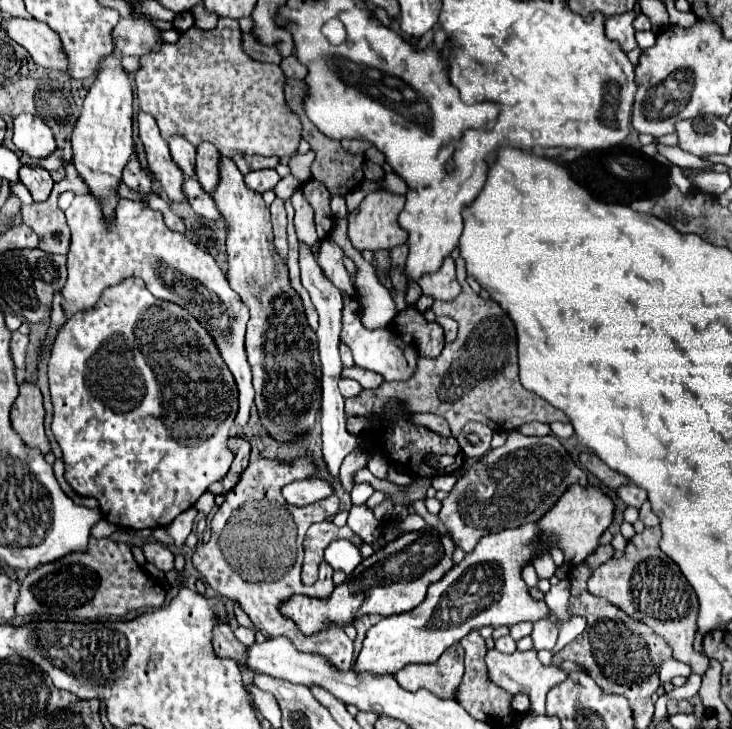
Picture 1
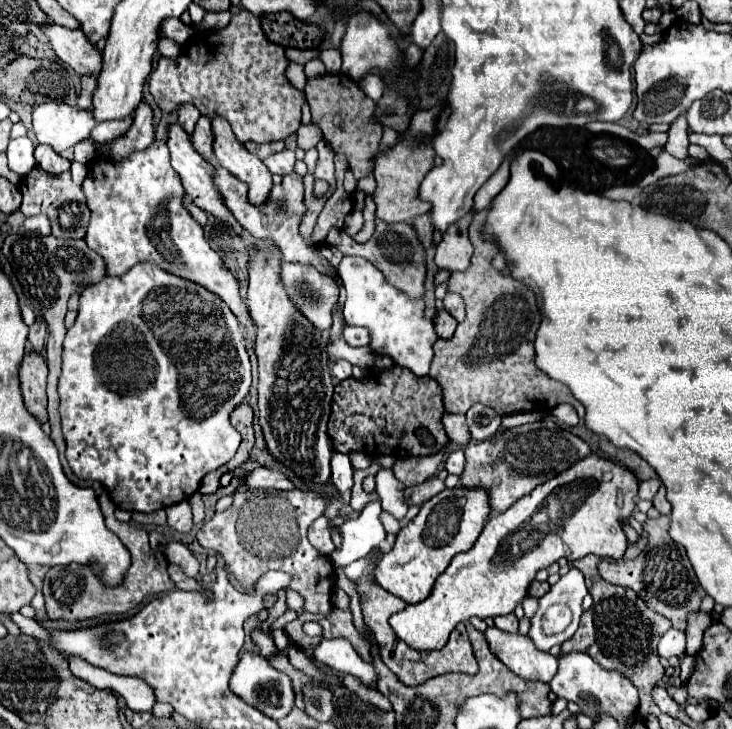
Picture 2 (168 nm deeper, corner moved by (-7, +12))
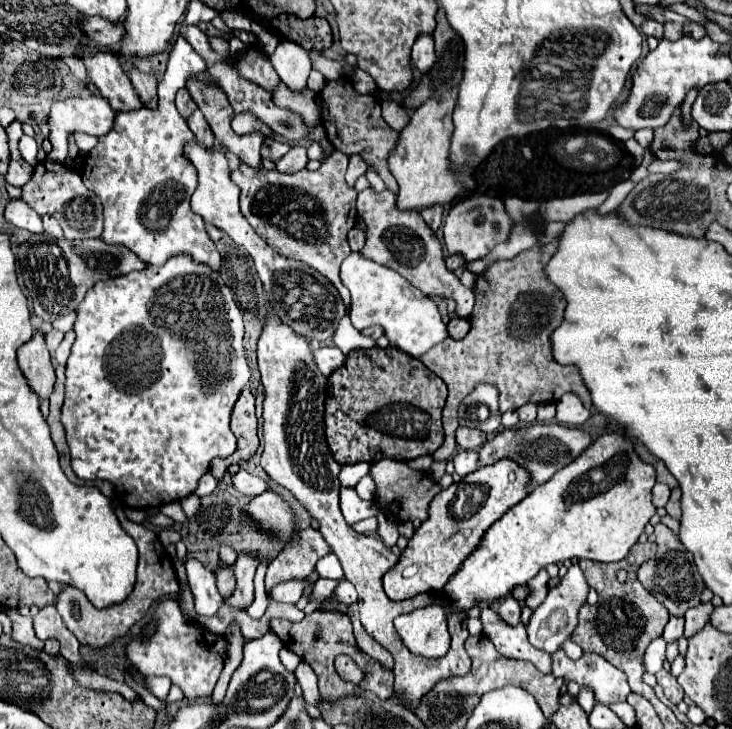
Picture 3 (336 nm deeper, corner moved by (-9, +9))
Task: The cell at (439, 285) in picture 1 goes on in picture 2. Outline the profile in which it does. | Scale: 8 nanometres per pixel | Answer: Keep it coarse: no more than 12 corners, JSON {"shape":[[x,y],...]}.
{"shape":[[471,214],[449,226],[435,252],[437,268],[463,272],[473,246]]}

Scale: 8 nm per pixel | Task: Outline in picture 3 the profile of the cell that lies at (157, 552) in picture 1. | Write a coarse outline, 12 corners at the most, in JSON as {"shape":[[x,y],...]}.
{"shape":[[187,559],[195,613],[217,615],[223,597],[215,575],[197,559]]}

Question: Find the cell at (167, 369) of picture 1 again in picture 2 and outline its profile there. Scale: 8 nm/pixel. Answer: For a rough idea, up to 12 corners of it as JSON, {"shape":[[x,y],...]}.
{"shape":[[141,262],[81,294],[59,414],[121,510],[191,498],[251,386],[233,312]]}

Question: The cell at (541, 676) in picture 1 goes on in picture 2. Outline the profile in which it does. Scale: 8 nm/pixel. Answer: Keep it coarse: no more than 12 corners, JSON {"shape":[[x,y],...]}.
{"shape":[[485,630],[491,652],[517,676],[549,684],[559,660],[529,636]]}

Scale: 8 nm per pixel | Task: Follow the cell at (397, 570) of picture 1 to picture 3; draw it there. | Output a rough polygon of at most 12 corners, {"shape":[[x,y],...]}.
{"shape":[[511,459],[443,489],[383,577],[393,601],[441,591],[529,493]]}

